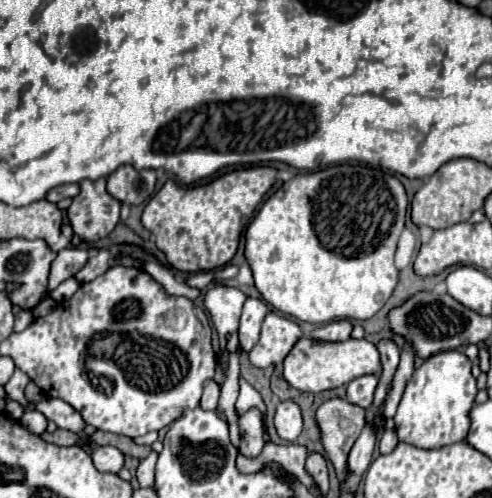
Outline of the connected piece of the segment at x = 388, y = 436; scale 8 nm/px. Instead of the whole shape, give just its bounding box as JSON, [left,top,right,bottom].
[379,428,399,454]

